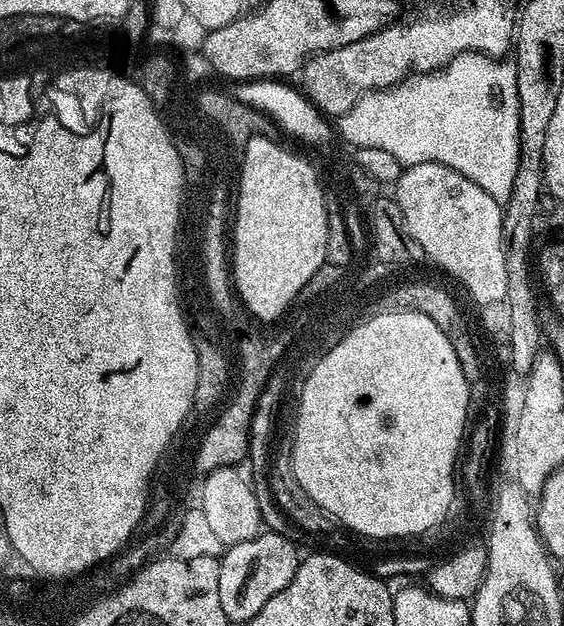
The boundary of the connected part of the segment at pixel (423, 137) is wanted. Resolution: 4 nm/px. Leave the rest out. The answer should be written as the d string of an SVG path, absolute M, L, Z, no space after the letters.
M460 53L458 57L451 59L441 69L421 71L416 75L406 77L404 81L389 89L374 89L372 93L363 94L355 103L355 107L351 107L351 111L347 111L341 116L339 125L341 125L341 131L339 127L340 139L342 137L343 140L350 141L357 149L366 149L369 145L374 145L395 155L395 159L399 159L402 166L405 167L418 165L424 161L443 163L447 167L459 171L459 175L471 179L471 183L483 187L483 191L487 191L487 195L491 195L491 199L495 199L499 203L508 202L511 195L511 183L515 183L515 171L519 163L519 87L515 83L515 67L512 60L488 57L486 53Z

